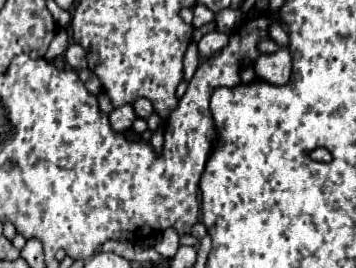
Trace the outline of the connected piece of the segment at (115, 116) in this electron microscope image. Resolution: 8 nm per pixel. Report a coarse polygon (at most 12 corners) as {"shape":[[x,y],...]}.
{"shape":[[124,105],[110,113],[114,131],[126,131],[134,121],[134,107]]}

